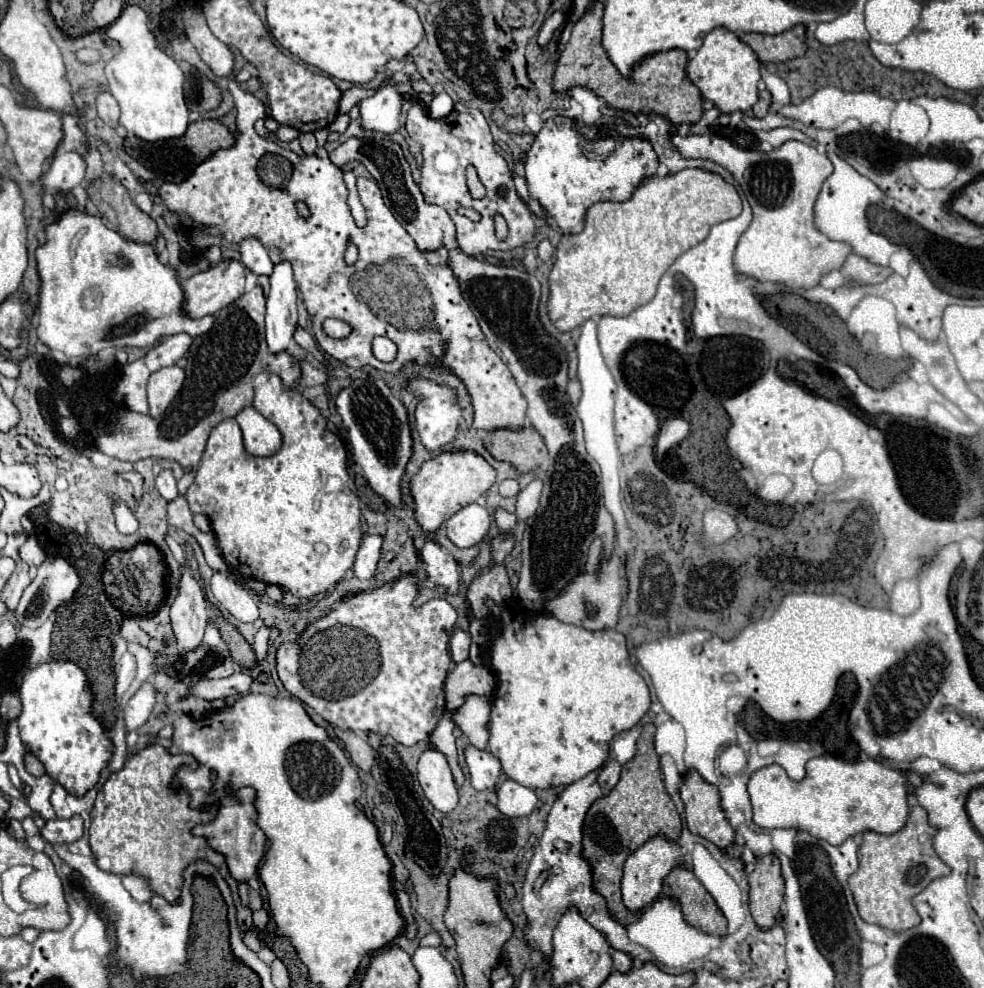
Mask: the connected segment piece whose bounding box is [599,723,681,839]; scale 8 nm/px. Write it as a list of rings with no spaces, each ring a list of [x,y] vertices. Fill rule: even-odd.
[[[647,723],[641,731],[641,737],[637,739],[635,757],[623,765],[621,781],[611,789],[609,795],[599,799],[599,805],[605,817],[617,829],[617,833],[655,833],[667,839],[677,839],[681,833],[681,819],[671,797],[665,791],[659,769],[659,757],[653,749],[653,737],[655,737],[655,725]]]

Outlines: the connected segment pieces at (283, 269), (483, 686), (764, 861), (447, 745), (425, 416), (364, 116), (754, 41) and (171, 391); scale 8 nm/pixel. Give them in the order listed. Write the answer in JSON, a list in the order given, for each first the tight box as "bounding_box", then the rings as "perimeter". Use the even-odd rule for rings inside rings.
[{"bounding_box":[267,263,297,353],"perimeter":[[[279,263],[271,275],[271,291],[267,297],[267,345],[271,353],[289,349],[297,329],[297,285],[291,265]]]},{"bounding_box":[445,659,497,709],"perimeter":[[[469,659],[457,663],[455,669],[445,679],[445,699],[447,709],[457,709],[465,703],[469,695],[485,695],[491,697],[497,687],[497,679],[493,675],[485,675],[481,667],[473,665]]]},{"bounding_box":[749,855,783,929],"perimeter":[[[765,855],[757,861],[755,871],[749,875],[749,909],[759,929],[771,929],[779,917],[783,903],[783,877],[781,863],[775,855]]]},{"bounding_box":[431,711,465,786],"perimeter":[[[445,711],[445,715],[441,717],[439,725],[435,727],[435,731],[431,733],[431,743],[447,757],[453,779],[457,786],[461,786],[465,781],[465,776],[459,763],[457,763],[457,749],[455,749],[455,737],[453,737],[453,729],[455,729],[455,721],[453,721],[453,711]]]},{"bounding_box":[405,377,461,451],"perimeter":[[[413,377],[405,383],[405,389],[419,399],[415,407],[415,427],[419,431],[419,437],[425,445],[427,451],[439,451],[447,443],[455,441],[457,429],[459,429],[459,419],[461,419],[461,409],[457,405],[457,393],[451,387],[443,387],[439,383],[433,383],[429,379]]]},{"bounding_box":[359,85,401,133],"perimeter":[[[385,85],[373,97],[359,101],[359,113],[365,131],[395,133],[399,129],[401,95],[393,85]]]},{"bounding_box":[737,25,805,63],"perimeter":[[[795,25],[793,29],[779,35],[761,33],[737,33],[737,37],[747,43],[759,57],[761,63],[779,63],[787,59],[801,57],[805,53],[805,25]]]},{"bounding_box":[147,365,185,419],"perimeter":[[[177,365],[163,367],[149,377],[147,395],[149,395],[149,415],[153,419],[157,419],[165,413],[165,409],[169,407],[173,397],[179,393],[183,381],[185,381],[185,373]]]}]

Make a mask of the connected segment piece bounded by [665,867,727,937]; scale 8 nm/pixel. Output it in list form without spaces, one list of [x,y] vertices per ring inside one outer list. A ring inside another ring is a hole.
[[[677,867],[667,877],[665,885],[669,889],[669,895],[673,899],[679,899],[683,917],[691,927],[717,937],[727,935],[727,919],[723,917],[707,889],[693,875],[693,871]]]

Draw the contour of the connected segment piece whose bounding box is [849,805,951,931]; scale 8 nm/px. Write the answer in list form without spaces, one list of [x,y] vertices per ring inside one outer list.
[[[919,805],[909,811],[907,823],[899,833],[863,833],[863,843],[859,847],[859,869],[849,877],[849,887],[863,921],[893,931],[907,931],[919,925],[921,919],[913,909],[913,897],[921,893],[933,879],[951,875],[951,869],[933,849],[935,833],[935,827],[927,823],[927,811]]]

